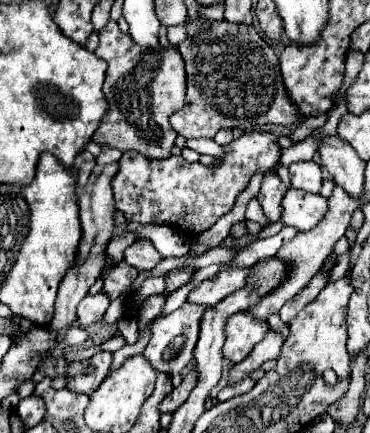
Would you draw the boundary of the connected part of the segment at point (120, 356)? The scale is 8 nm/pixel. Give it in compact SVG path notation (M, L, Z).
M149 322L149 324L147 324L147 328L143 330L143 334L139 334L139 340L136 342L136 344L126 344L121 349L113 353L113 362L109 372L113 372L113 370L120 368L121 364L123 364L123 362L131 355L143 353L151 338L151 324L153 324L153 322Z

